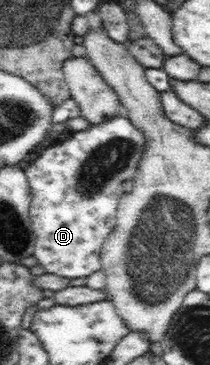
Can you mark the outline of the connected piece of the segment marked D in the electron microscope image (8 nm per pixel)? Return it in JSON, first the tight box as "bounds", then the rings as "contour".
{"bounds":[25,116,146,282],"contour":[[[115,116],[87,131],[76,131],[66,140],[46,147],[32,159],[25,173],[30,185],[30,221],[36,238],[34,257],[46,274],[82,282],[90,274],[101,271],[101,251],[106,238],[112,233],[118,214],[118,203],[123,194],[122,182],[130,180],[138,168],[144,152],[146,136],[132,125],[128,117]]]}

